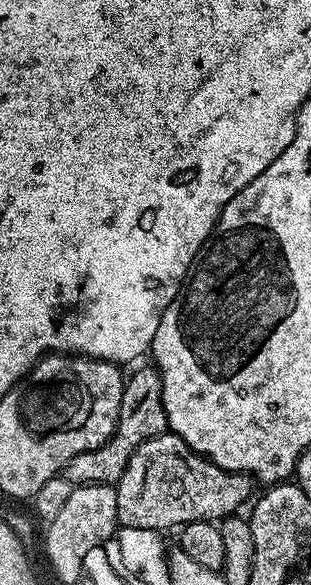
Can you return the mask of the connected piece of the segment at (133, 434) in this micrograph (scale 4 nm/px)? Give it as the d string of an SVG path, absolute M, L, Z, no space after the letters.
M156 367L137 368L133 373L128 373L123 390L123 402L119 402L119 418L111 438L103 442L95 450L87 450L71 462L67 462L63 474L74 486L82 484L112 484L116 485L117 479L123 474L127 462L131 462L131 454L139 450L147 438L155 438L166 431L165 411L163 410L163 396L161 394L161 373Z

